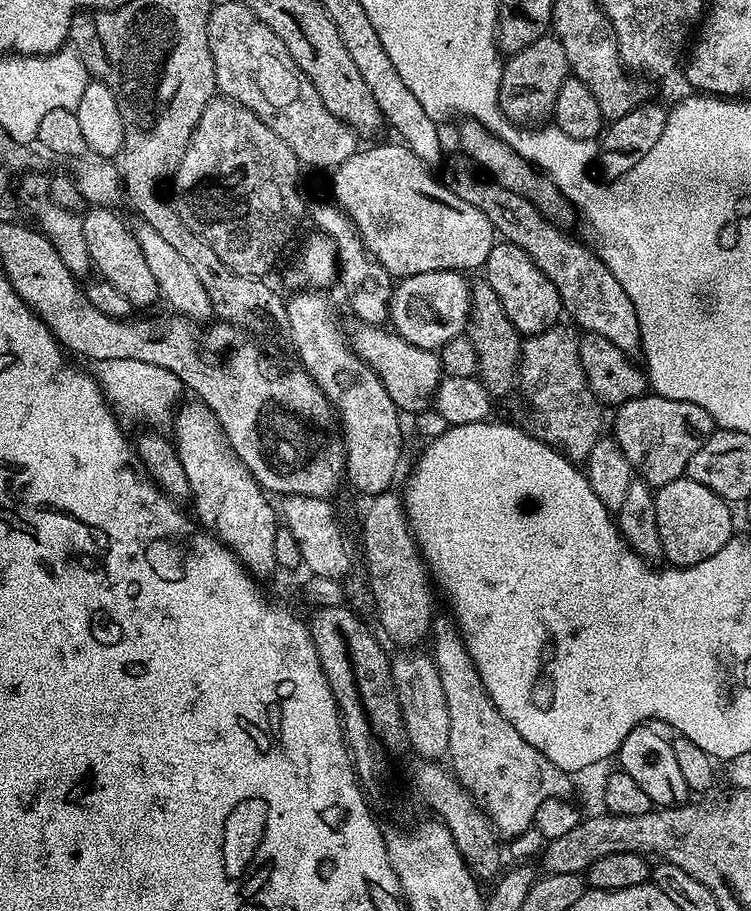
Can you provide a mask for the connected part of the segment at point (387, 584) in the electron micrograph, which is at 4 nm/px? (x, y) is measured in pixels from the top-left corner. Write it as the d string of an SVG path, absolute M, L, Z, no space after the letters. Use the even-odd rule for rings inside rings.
M396 490L379 492L377 496L367 501L368 509L364 512L364 529L360 536L364 539L364 568L368 571L366 583L372 594L372 604L380 615L380 624L384 632L393 640L396 646L416 646L420 639L427 637L432 630L434 611L432 612L432 588L430 573L416 546L416 537L413 536L408 523L408 513L405 509L401 493Z

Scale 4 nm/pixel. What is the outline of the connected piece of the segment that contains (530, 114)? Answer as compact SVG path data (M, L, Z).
M549 34L538 38L538 42L530 42L526 50L511 53L503 61L500 70L500 109L513 122L523 122L528 126L539 125L551 117L554 98L558 96L559 87L569 75L566 49L560 37Z

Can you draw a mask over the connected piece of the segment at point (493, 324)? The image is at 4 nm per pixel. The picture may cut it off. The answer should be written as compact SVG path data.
M486 282L479 283L471 285L472 314L466 332L474 342L479 379L484 381L493 397L500 398L517 383L522 337L510 322L510 318L506 318L506 310L502 310L498 294L494 294L494 290L490 290Z

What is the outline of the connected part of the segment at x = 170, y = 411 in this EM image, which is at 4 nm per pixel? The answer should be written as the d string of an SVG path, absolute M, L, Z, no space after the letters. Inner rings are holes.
M114 358L99 361L98 379L104 388L104 398L112 405L121 421L141 420L144 426L164 426L173 419L181 399L180 379L162 366L150 366L150 362L134 362L130 358ZM108 384L112 384L112 388Z

